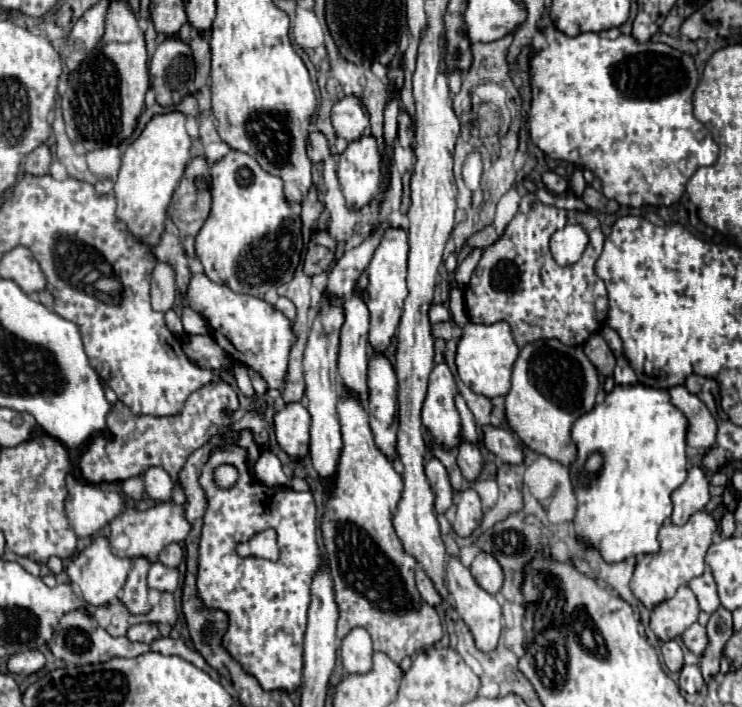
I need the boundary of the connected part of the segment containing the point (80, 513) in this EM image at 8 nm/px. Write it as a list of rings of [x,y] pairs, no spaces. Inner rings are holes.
[[[66,478],[68,498],[64,504],[70,526],[76,536],[96,536],[106,522],[122,512],[124,498],[118,492],[102,492],[94,484],[80,484],[78,480]]]

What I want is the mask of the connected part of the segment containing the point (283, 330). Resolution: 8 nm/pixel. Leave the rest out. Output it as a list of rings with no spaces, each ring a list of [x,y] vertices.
[[[192,274],[186,294],[190,308],[198,310],[206,318],[212,330],[210,334],[218,342],[218,346],[226,350],[234,362],[242,362],[250,368],[262,368],[258,372],[268,382],[268,388],[282,390],[288,370],[290,346],[296,336],[292,332],[290,320],[275,308],[278,298],[276,286],[258,298],[248,294],[236,294],[228,286],[212,282],[206,274]]]

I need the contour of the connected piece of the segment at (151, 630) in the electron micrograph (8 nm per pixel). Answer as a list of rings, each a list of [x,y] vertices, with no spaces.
[[[136,624],[132,628],[128,628],[128,634],[126,638],[132,640],[132,642],[146,642],[150,644],[152,640],[156,640],[160,636],[156,624]]]

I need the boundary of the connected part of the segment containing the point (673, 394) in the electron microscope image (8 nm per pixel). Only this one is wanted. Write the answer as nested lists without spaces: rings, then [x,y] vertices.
[[[674,386],[668,390],[674,406],[686,416],[690,428],[686,430],[686,444],[694,448],[710,448],[716,440],[716,420],[708,412],[706,404],[684,386]]]

